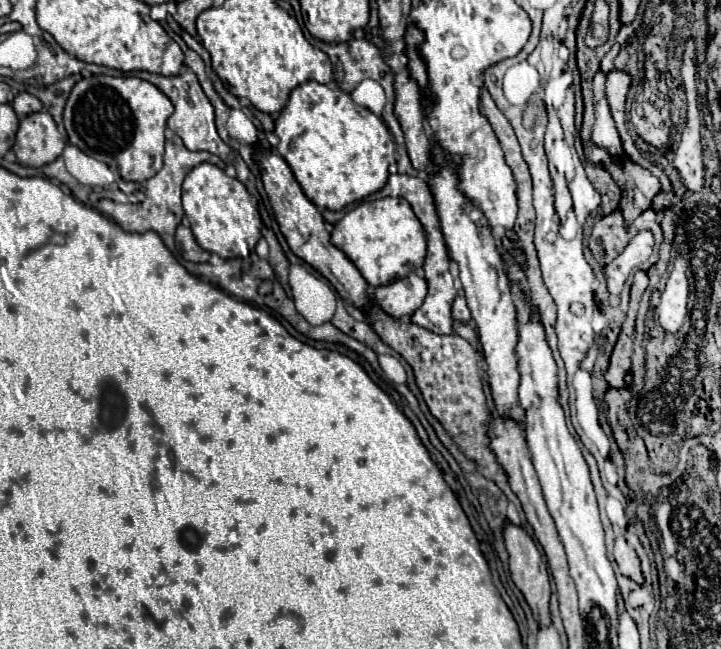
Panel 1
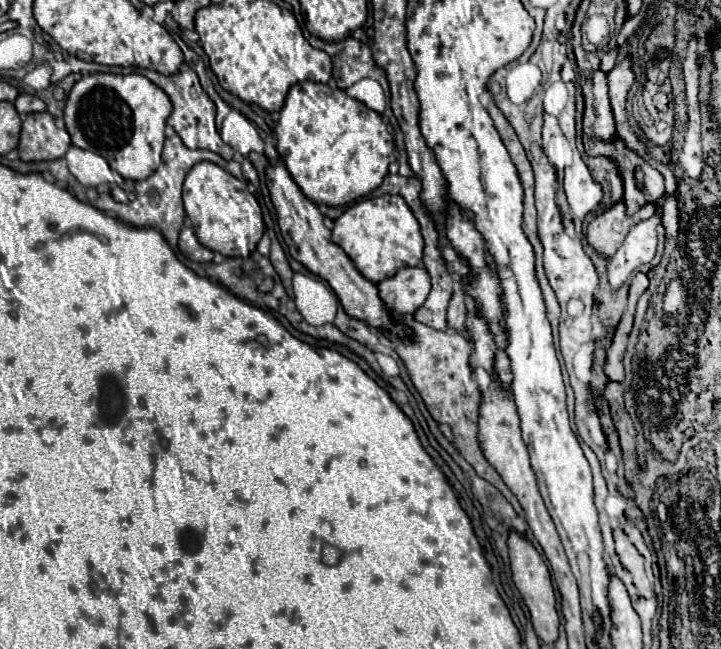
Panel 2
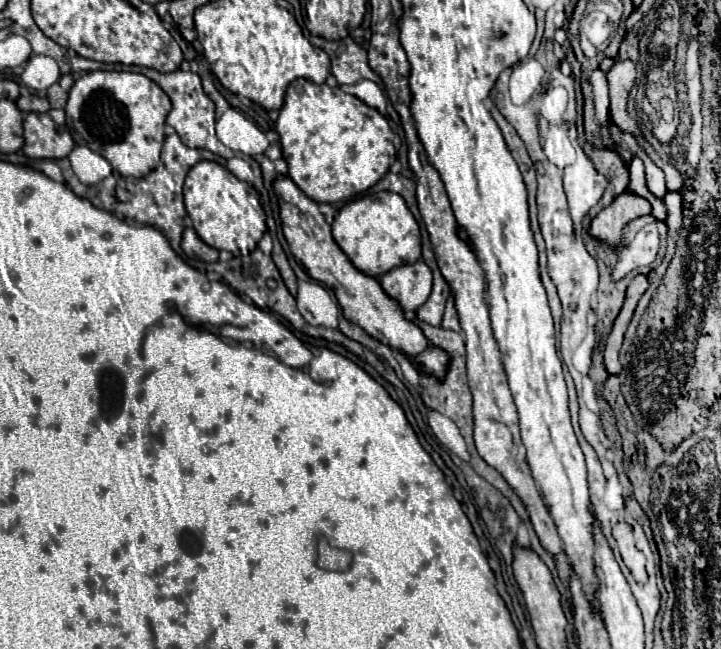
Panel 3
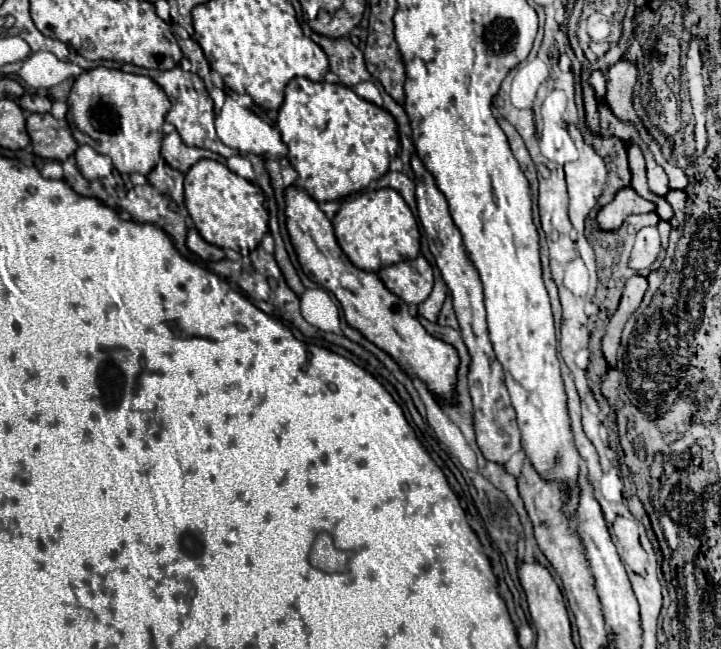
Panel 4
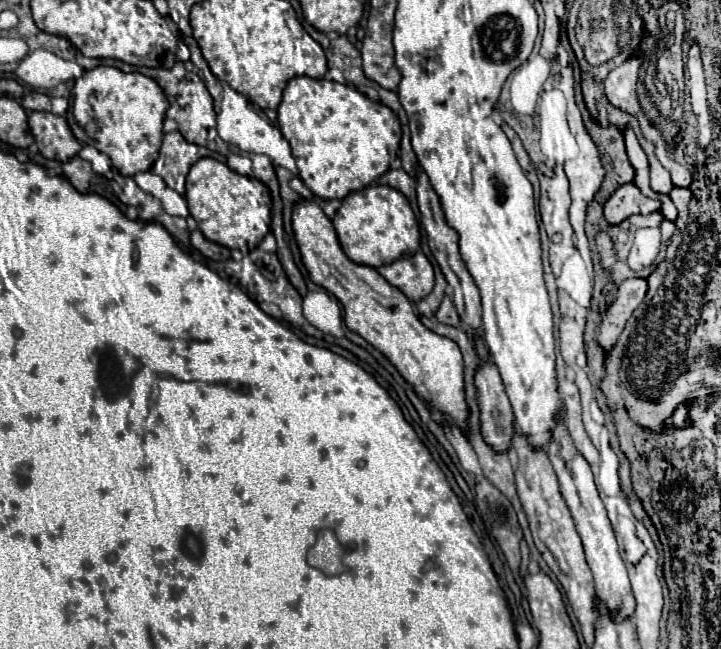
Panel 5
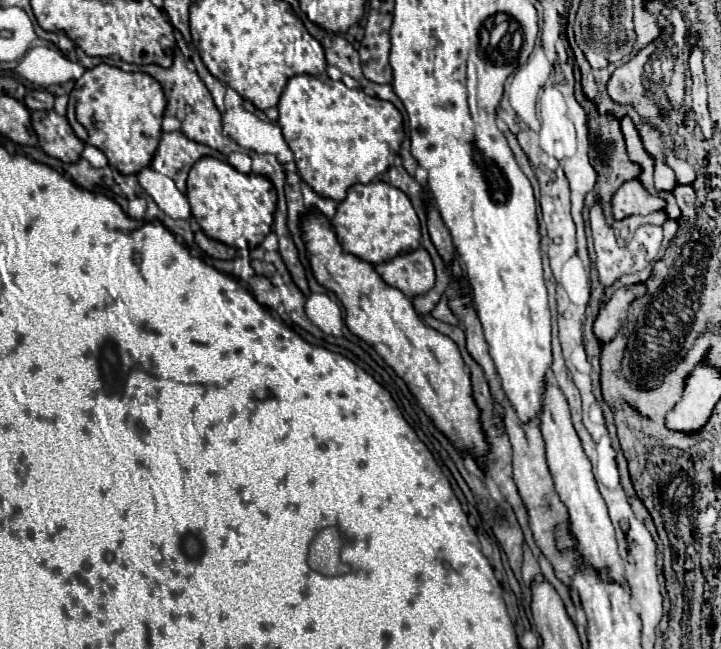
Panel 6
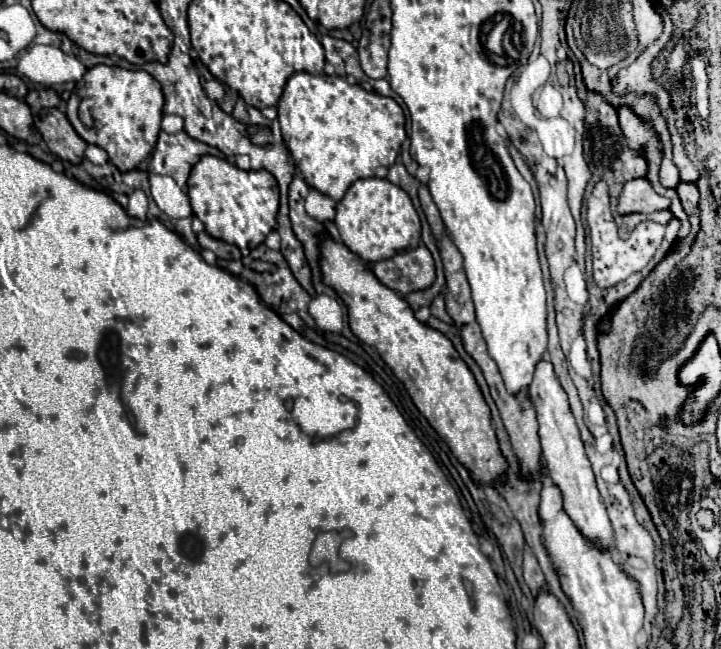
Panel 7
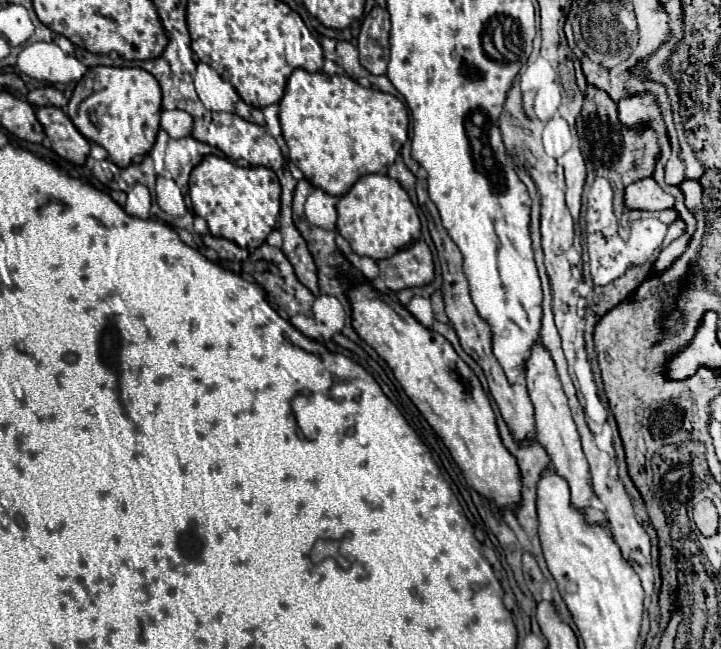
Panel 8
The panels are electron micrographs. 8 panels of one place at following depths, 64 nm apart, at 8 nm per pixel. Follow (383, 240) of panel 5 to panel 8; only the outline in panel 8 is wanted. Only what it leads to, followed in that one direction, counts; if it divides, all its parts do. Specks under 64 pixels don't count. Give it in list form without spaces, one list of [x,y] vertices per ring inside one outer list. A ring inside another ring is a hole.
[[[382,174],[360,176],[360,180],[346,192],[338,204],[336,230],[342,238],[348,240],[352,252],[358,256],[368,256],[372,260],[382,260],[394,256],[398,250],[420,240],[420,218],[410,202],[404,188]]]

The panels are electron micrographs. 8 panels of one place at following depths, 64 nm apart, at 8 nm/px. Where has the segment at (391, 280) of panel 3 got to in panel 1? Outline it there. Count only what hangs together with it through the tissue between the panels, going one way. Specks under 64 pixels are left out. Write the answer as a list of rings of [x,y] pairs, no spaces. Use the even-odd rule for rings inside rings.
[[[410,274],[408,278],[394,280],[386,286],[378,286],[374,290],[374,302],[392,318],[402,318],[412,314],[424,302],[428,292],[426,280],[418,274]]]

